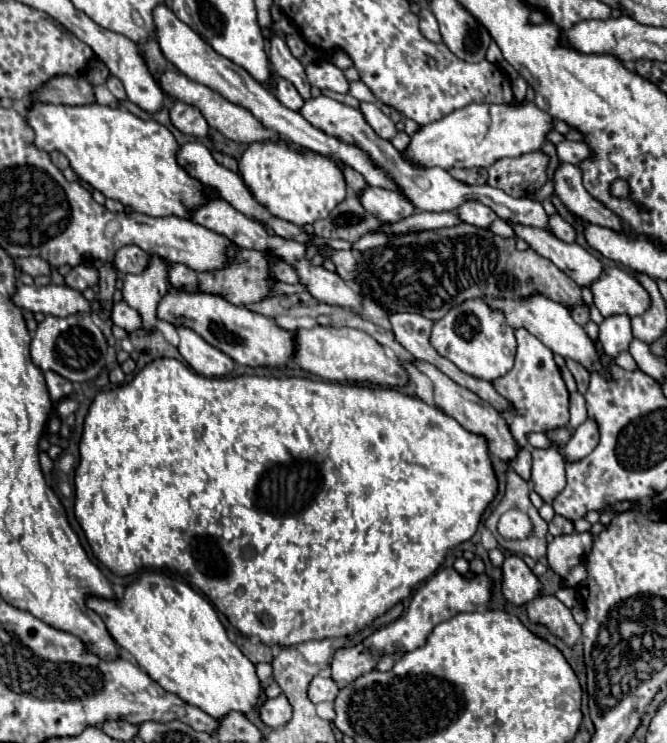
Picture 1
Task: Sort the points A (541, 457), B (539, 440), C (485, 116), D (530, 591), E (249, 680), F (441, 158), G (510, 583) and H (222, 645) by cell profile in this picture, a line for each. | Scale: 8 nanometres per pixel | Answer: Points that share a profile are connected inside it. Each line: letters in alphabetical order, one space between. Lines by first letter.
A
B
C F
D G
E H

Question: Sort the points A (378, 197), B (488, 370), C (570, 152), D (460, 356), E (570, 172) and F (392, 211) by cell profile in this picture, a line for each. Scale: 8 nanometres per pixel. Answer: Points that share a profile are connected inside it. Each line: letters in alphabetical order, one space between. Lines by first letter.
A F
B D
C
E

